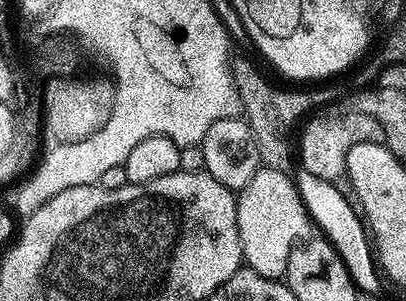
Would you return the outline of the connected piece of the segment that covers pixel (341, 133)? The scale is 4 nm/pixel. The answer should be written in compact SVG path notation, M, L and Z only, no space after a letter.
M349 112L343 116L319 114L315 120L309 120L307 119L301 125L301 128L303 127L302 145L299 148L297 145L296 148L297 155L298 152L302 155L300 168L314 174L317 178L324 179L325 182L331 183L340 194L346 196L347 202L352 206L352 210L361 213L360 198L356 198L350 175L346 172L346 155L352 146L356 146L360 142L381 141L382 127L371 116L356 114L355 112Z

